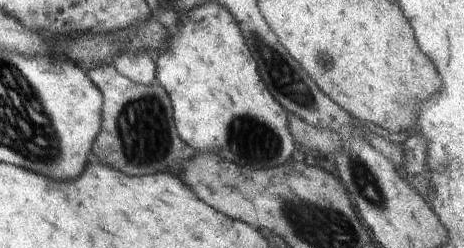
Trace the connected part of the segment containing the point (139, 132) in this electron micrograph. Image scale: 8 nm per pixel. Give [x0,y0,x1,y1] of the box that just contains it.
[86,64,197,176]

